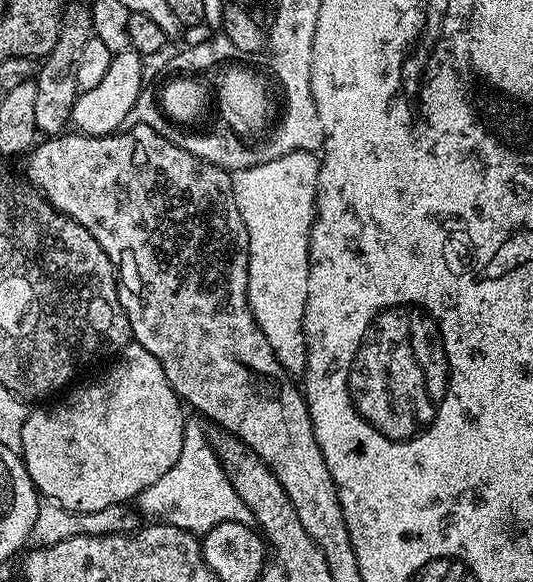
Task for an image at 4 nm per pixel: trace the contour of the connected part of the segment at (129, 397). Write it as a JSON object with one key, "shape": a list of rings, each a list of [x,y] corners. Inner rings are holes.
{"shape":[[[129,341],[116,361],[97,382],[88,382],[77,390],[69,389],[61,402],[49,401],[44,404],[49,406],[41,410],[29,409],[22,424],[19,453],[30,480],[45,499],[73,514],[102,512],[102,508],[139,499],[147,486],[174,468],[174,460],[182,452],[186,410],[174,388],[170,388],[162,364],[142,344],[133,341]]]}

